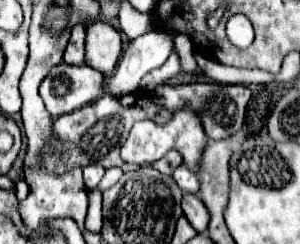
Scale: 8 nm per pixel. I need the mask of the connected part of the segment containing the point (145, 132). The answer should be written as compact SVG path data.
M179 109L177 113L173 113L173 119L163 127L155 125L153 121L139 121L137 125L133 125L127 141L121 147L121 159L129 163L137 163L137 165L151 165L159 161L161 157L165 157L171 149L175 149L181 153L185 165L189 165L189 169L197 173L199 171L197 163L201 161L201 153L205 145L207 145L207 137L199 117L195 113L189 113L189 109Z

